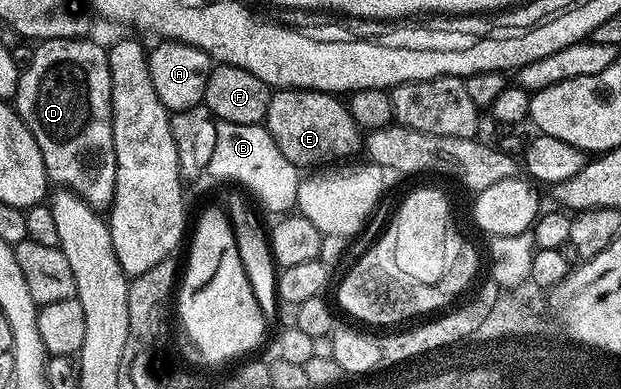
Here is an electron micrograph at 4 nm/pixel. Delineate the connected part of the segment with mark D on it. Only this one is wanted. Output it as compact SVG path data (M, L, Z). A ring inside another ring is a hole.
M90 38L41 41L18 78L16 111L40 146L47 177L99 210L113 202L116 190L111 102L108 52Z

